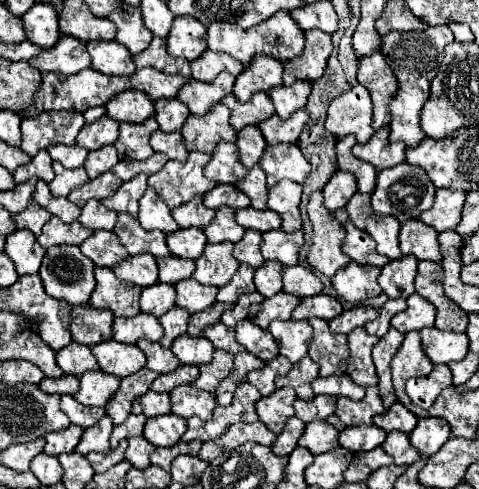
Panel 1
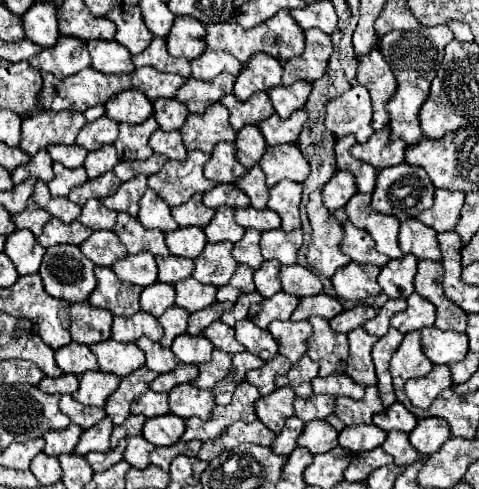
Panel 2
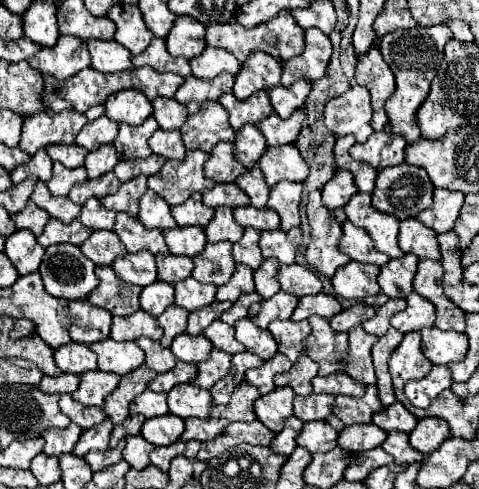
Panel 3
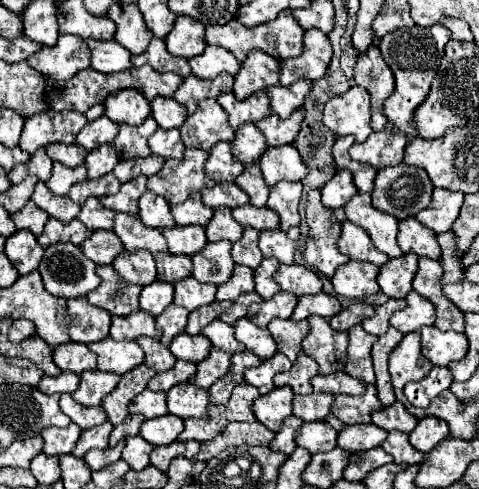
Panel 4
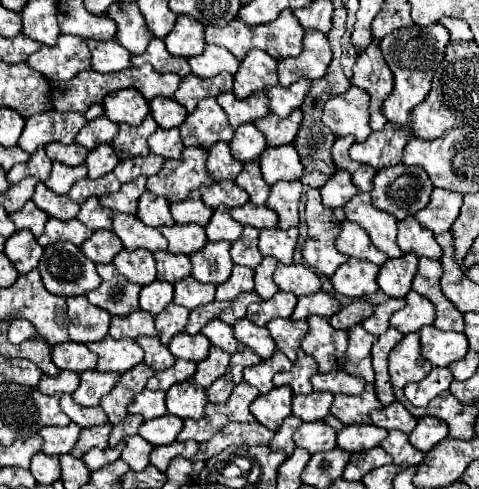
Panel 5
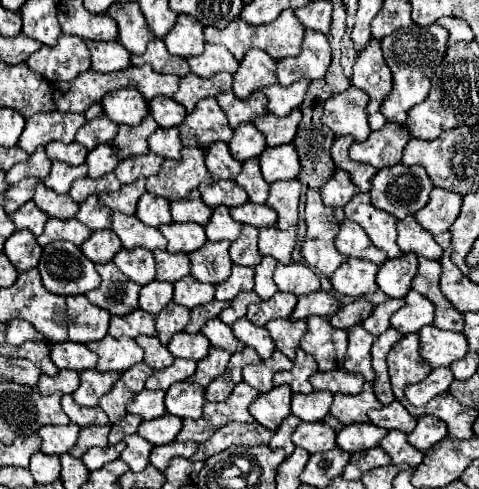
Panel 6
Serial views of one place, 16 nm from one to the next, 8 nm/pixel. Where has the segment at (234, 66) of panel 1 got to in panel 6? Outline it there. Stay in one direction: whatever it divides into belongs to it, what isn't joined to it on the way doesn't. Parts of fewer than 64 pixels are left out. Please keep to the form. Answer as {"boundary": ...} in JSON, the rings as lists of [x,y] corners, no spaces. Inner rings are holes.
{"boundary":[[[206,44],[200,56],[190,56],[186,62],[190,64],[192,72],[202,78],[208,78],[222,70],[234,74],[238,68],[238,60],[220,44]]]}

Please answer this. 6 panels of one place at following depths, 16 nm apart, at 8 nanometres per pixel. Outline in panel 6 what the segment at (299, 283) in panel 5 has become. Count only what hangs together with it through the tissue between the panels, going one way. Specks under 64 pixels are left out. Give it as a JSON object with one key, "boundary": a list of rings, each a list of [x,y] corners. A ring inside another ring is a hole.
{"boundary":[[[278,264],[274,282],[280,292],[292,292],[296,296],[320,290],[318,276],[304,264]]]}

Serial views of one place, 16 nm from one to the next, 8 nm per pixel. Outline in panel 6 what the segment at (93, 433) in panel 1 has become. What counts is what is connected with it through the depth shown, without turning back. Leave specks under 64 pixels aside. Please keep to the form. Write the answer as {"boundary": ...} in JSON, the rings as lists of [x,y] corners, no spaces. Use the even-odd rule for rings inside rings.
{"boundary":[[[98,424],[82,428],[78,442],[70,448],[70,454],[74,458],[80,458],[88,448],[94,448],[94,446],[104,448],[104,446],[108,446],[108,432],[110,432],[110,426],[98,426]]]}

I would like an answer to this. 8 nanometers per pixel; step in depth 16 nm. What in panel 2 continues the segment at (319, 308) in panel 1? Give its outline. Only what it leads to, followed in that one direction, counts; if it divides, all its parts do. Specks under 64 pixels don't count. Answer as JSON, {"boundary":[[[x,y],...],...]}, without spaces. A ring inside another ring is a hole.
{"boundary":[[[316,294],[316,296],[304,296],[300,298],[300,304],[296,306],[292,320],[306,320],[310,316],[322,316],[326,320],[334,318],[336,314],[342,312],[340,302],[334,296],[328,294]]]}

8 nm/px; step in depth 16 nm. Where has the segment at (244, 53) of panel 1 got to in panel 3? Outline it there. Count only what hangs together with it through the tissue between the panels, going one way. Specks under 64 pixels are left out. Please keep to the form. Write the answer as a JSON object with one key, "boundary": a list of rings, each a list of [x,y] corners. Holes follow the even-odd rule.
{"boundary":[[[282,10],[276,18],[264,22],[264,24],[258,24],[254,28],[244,28],[236,20],[228,22],[228,24],[210,24],[210,26],[206,26],[206,42],[208,42],[208,46],[216,46],[216,48],[224,48],[224,50],[232,52],[240,62],[244,62],[248,58],[248,54],[254,50],[262,50],[278,60],[288,60],[288,58],[300,56],[300,52],[304,50],[304,30],[296,24],[290,10]]]}

